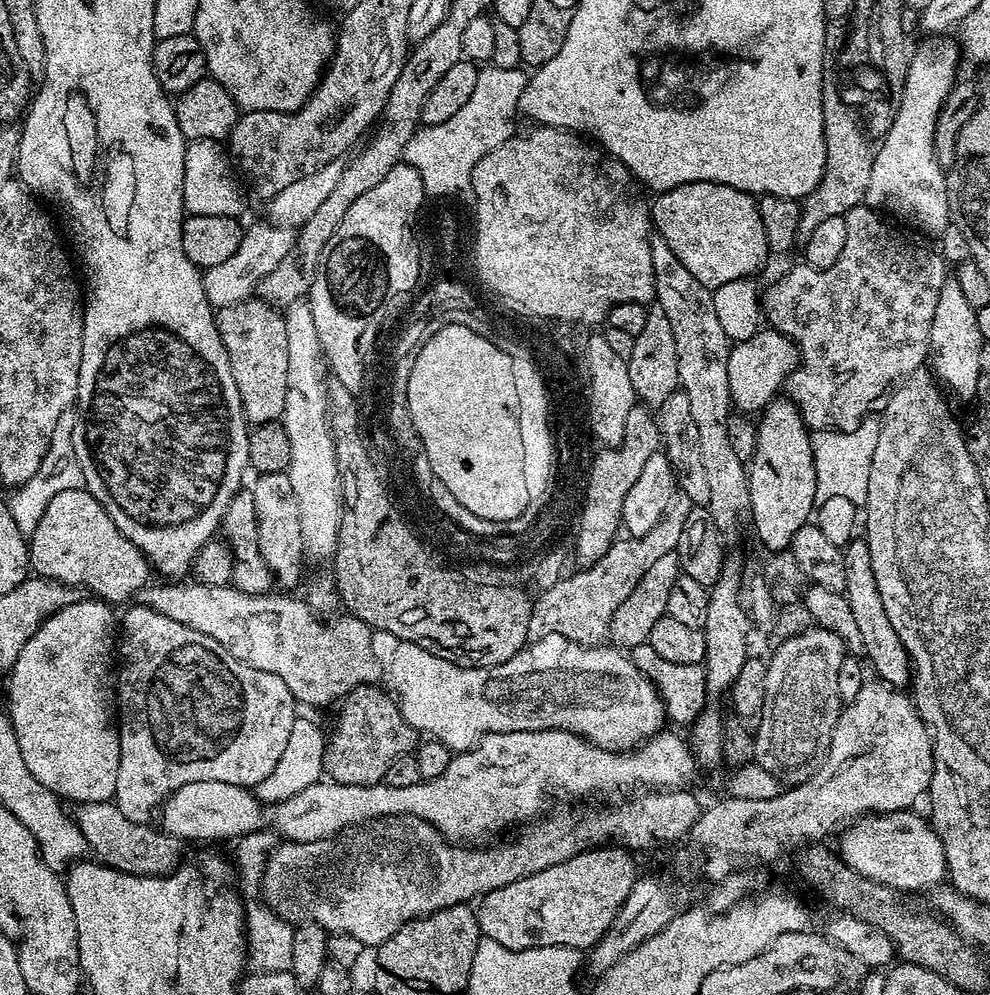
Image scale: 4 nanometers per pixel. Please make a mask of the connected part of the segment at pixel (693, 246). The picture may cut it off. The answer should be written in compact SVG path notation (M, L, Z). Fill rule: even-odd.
M690 182L659 193L650 204L652 227L702 286L714 290L726 282L747 280L770 259L757 197L718 182Z

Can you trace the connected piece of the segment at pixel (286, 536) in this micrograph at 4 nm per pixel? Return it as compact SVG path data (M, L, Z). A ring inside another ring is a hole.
M286 472L274 474L259 473L256 481L250 484L250 490L254 494L254 514L258 518L258 550L262 552L262 558L266 566L272 572L272 579L281 589L292 590L292 587L300 580L300 570L306 565L304 547L302 546L302 522L298 522L298 498L294 498L294 490L290 486Z

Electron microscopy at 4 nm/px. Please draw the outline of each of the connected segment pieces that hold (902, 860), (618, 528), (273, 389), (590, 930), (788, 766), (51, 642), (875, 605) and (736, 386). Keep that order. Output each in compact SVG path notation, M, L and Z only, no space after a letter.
M912 810L881 812L853 819L838 836L838 855L844 865L887 888L895 888L900 894L943 885L948 867L940 835L925 817L923 820L914 813Z
M638 402L631 407L624 427L622 442L611 449L610 464L601 465L599 477L592 481L591 491L588 491L587 508L584 509L580 532L575 539L574 560L580 566L598 562L598 558L602 558L602 554L606 554L606 550L610 550L612 543L621 535L624 523L622 502L626 502L626 494L630 486L634 486L647 459L662 446L659 421L647 405Z
M249 298L232 306L217 308L214 315L216 317L216 329L222 338L226 358L230 362L230 374L234 374L234 386L238 386L244 419L252 426L265 424L271 420L279 421L286 403L286 370L289 365L285 313L271 304L267 304L264 300Z
M623 846L591 848L589 852L578 854L566 862L558 862L558 866L518 878L518 882L510 882L510 886L498 886L498 890L490 890L479 897L480 908L475 909L481 937L498 942L498 946L506 946L510 950L530 950L542 946L590 950L603 938L606 930L610 930L618 910L622 910L630 890L636 885L638 871L632 856L633 853Z
M815 626L775 646L776 653L767 661L762 722L754 730L754 760L772 776L798 785L824 765L830 750L832 727L838 722L842 707L838 698L838 666L842 666L846 649L838 634Z
M96 598L77 599L75 604L59 608L52 616L47 616L38 626L38 630L22 646L18 658L13 662L10 675L12 681L8 684L8 709L6 715L14 726L14 734L18 738L18 750L22 750L22 762L26 770L46 790L53 792L61 801L73 800L73 805L79 806L90 802L109 802L115 797L116 787L118 786L118 762L120 761L120 733L114 723L114 648L108 645L108 639L114 636L114 616L113 609L107 603Z
M854 538L844 548L844 561L846 562L846 586L844 596L850 602L850 611L858 626L863 655L868 656L867 663L877 672L883 683L897 689L903 689L912 679L912 664L908 661L906 650L894 634L894 626L886 618L886 610L882 610L882 598L878 598L878 582L874 582L874 566L870 566L870 546L863 538Z
M761 330L754 338L733 343L728 350L728 382L732 407L740 414L759 414L785 387L788 375L796 369L796 344L775 330Z

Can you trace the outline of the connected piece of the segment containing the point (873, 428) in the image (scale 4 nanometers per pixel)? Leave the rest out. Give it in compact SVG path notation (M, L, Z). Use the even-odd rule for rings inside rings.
M875 415L867 416L849 432L812 432L817 501L846 498L863 506L870 486L870 462L874 462L874 446L878 446L879 429L880 416Z

